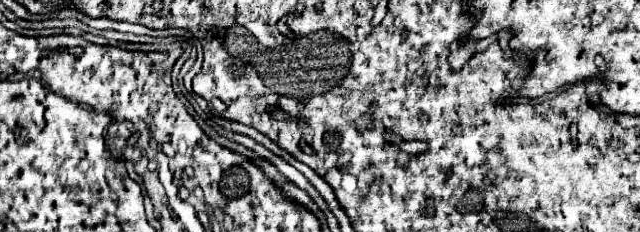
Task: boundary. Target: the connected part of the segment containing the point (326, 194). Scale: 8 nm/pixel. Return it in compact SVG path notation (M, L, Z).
M302 163L302 167L300 167L300 172L309 180L309 182L318 190L321 196L325 199L328 205L332 203L332 201L338 200L334 195L333 189L326 183L317 173L310 169L306 164Z

